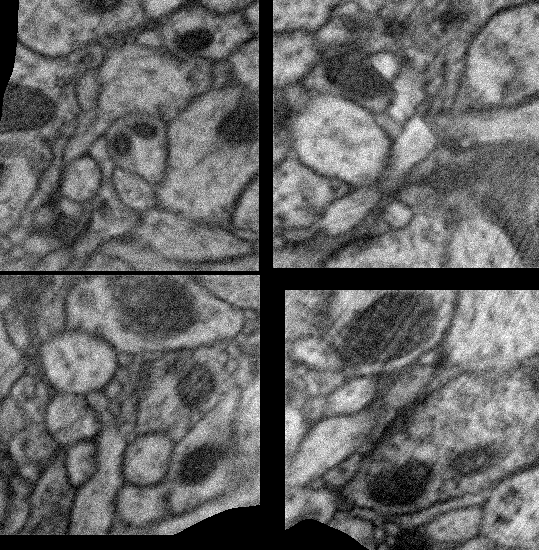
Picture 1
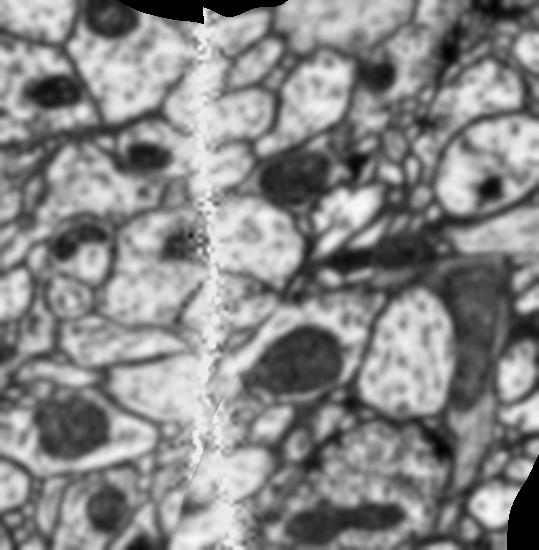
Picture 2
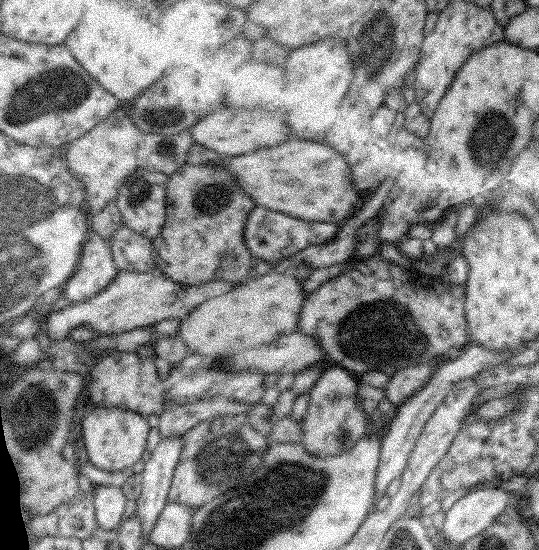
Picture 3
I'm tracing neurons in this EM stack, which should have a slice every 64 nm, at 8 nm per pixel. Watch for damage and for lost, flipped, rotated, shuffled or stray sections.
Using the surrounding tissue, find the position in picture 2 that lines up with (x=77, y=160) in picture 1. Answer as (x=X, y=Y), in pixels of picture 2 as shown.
(x=11, y=272)

